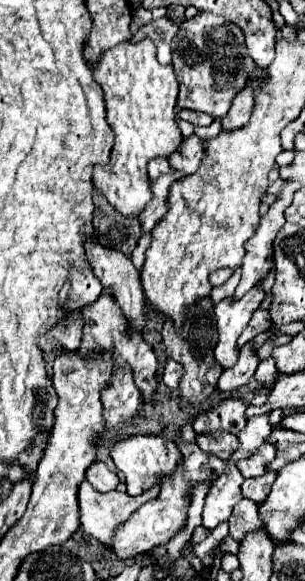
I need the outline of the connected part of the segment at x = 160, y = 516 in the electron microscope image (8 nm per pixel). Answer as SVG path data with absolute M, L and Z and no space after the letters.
M176 435L176 445L180 449L180 463L178 467L166 475L166 479L162 479L162 491L156 499L152 501L146 501L144 505L140 505L132 515L130 519L126 519L120 527L116 527L114 535L112 535L112 541L110 541L110 551L116 555L118 561L126 561L126 559L134 559L136 555L142 555L144 551L150 551L158 545L166 545L176 533L178 529L182 529L182 525L186 523L186 517L188 517L188 505L190 505L190 499L186 497L186 491L194 491L194 485L198 481L214 481L226 467L226 461L210 455L210 453L204 453L196 443L186 443L180 439L180 435Z

